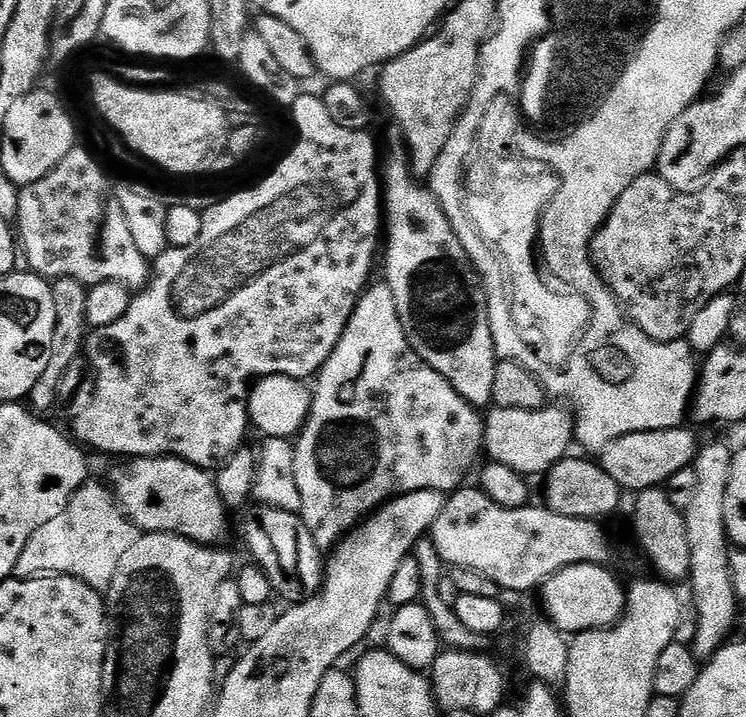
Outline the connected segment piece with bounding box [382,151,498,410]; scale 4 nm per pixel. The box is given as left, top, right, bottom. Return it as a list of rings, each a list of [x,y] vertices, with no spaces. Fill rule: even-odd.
[[[403,151],[400,152],[390,153],[388,161],[386,161],[385,164],[383,161],[382,164],[382,208],[386,213],[386,247],[382,252],[382,268],[384,264],[385,276],[383,276],[383,279],[386,281],[388,289],[394,294],[394,302],[400,311],[400,321],[404,327],[404,333],[413,350],[415,350],[430,367],[434,370],[438,370],[438,374],[442,374],[442,378],[446,378],[446,382],[450,382],[450,386],[454,386],[454,390],[458,390],[458,394],[462,398],[466,398],[466,402],[470,402],[475,408],[484,410],[492,404],[492,395],[494,394],[494,370],[498,363],[494,334],[491,333],[491,320],[490,314],[488,313],[488,294],[487,290],[484,288],[484,279],[475,265],[472,264],[471,258],[468,257],[462,242],[459,241],[458,234],[455,233],[454,226],[451,225],[450,218],[445,214],[435,192],[432,191],[431,187],[424,185],[423,188],[423,186],[420,185],[423,183],[414,175],[409,157],[405,155]]]

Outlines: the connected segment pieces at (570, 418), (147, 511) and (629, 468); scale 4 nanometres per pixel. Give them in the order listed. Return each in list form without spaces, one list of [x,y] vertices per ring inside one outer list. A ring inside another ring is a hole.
[[[545,406],[538,410],[506,410],[493,407],[484,422],[484,447],[493,464],[510,466],[525,478],[543,477],[559,460],[569,455],[574,444],[574,416],[564,408]]]
[[[141,456],[129,459],[121,468],[112,472],[110,491],[120,509],[141,533],[171,532],[174,536],[184,536],[195,544],[216,546],[228,532],[228,512],[220,491],[216,485],[216,477],[211,471],[195,468],[190,462],[179,460],[177,456]]]
[[[688,426],[635,432],[607,444],[598,463],[606,470],[606,474],[610,474],[610,478],[614,478],[614,482],[618,482],[622,490],[628,491],[629,488],[632,494],[639,494],[647,488],[667,485],[668,480],[678,474],[678,470],[693,467],[701,447],[701,441],[696,441],[695,434]]]

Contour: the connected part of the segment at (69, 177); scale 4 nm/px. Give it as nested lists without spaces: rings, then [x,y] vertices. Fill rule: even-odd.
[[[77,146],[73,148],[70,154],[66,154],[66,161],[63,166],[54,166],[50,170],[50,174],[46,174],[46,178],[42,178],[33,184],[25,184],[20,188],[20,197],[18,198],[18,214],[14,221],[15,227],[18,229],[18,244],[22,249],[22,260],[24,260],[29,269],[35,272],[37,276],[47,278],[49,281],[55,282],[69,276],[70,279],[78,281],[85,286],[93,284],[101,284],[102,282],[118,282],[123,284],[129,290],[140,290],[147,285],[150,279],[150,262],[142,253],[138,251],[138,246],[134,242],[134,237],[130,235],[130,229],[126,227],[126,217],[122,214],[122,206],[116,207],[116,193],[113,185],[108,185],[108,180],[104,177],[104,172],[100,169],[100,164],[88,152],[83,152],[83,147]]]

